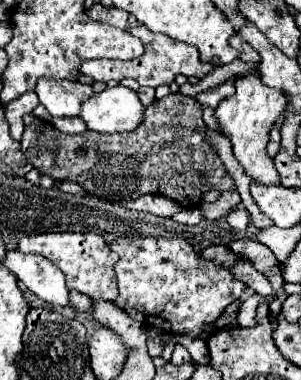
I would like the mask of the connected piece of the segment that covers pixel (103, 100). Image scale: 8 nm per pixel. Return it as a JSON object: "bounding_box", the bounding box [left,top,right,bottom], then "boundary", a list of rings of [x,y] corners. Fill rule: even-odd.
{"bounding_box":[80,85,144,133],"boundary":[[[116,85],[84,101],[80,117],[92,131],[120,133],[136,129],[144,121],[144,109],[136,91]]]}

